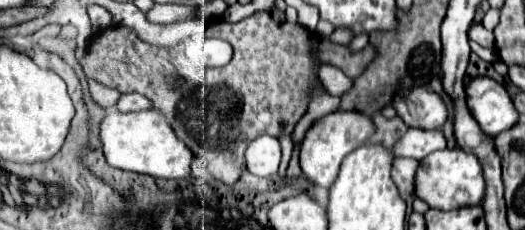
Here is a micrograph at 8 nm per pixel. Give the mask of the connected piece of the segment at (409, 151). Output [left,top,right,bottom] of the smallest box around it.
[391,129,445,161]

